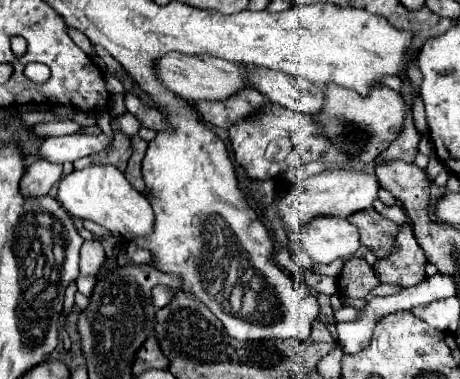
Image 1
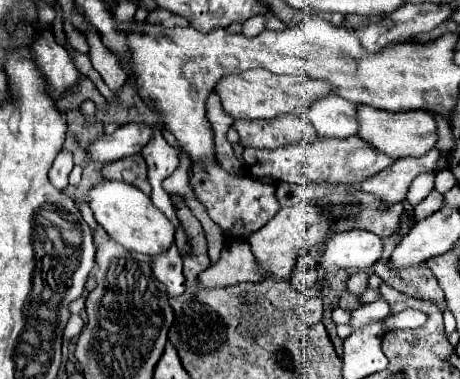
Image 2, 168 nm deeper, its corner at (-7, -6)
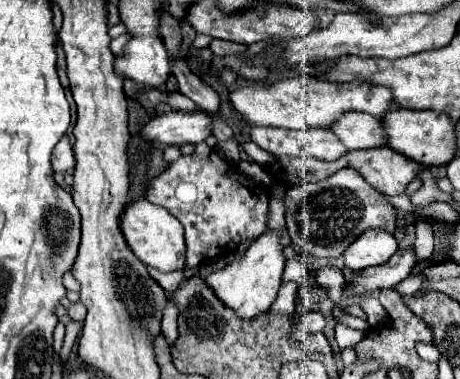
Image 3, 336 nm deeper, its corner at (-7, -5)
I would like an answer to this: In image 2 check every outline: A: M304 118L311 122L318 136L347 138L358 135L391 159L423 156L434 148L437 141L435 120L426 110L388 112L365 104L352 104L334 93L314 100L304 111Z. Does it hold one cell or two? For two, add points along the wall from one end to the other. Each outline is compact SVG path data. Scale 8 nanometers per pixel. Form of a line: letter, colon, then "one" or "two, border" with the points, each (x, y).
A: two, border (357, 105), (355, 113), (357, 115), (358, 134)

